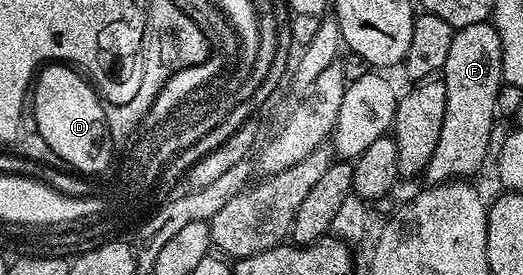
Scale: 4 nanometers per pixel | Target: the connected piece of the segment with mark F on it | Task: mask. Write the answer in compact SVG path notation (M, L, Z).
M492 22L476 23L456 28L453 32L451 50L447 53L443 72L449 111L443 113L443 133L439 133L439 141L435 145L435 153L431 153L431 161L426 165L423 179L426 184L465 181L485 163L489 155L489 142L493 139L493 122L499 119L497 114L497 98L503 86L501 77L501 38Z

